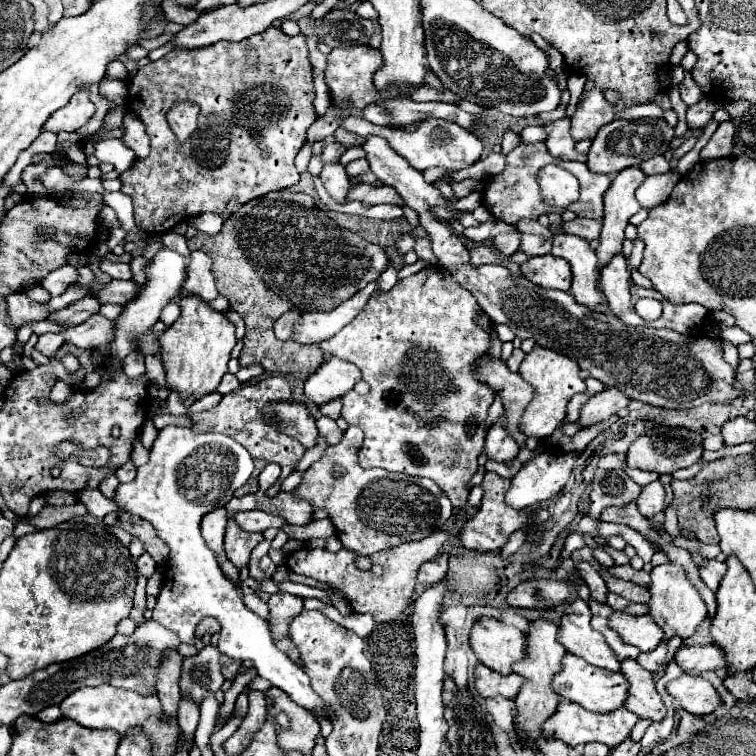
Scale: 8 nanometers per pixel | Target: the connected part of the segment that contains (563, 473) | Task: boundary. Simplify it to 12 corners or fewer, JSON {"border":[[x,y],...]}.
{"border":[[539,453],[513,479],[505,503],[533,507],[555,497],[575,453]]}

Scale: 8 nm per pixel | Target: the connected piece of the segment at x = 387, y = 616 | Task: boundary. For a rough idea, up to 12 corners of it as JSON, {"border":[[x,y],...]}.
{"border":[[447,533],[373,553],[381,577],[349,549],[299,549],[293,573],[339,589],[377,623],[411,603],[419,567],[443,553]]}

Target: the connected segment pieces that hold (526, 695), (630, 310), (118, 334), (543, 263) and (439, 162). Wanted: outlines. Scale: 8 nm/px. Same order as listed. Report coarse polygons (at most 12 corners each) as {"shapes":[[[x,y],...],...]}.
{"shapes":[[[529,623],[517,673],[519,725],[539,741],[559,703],[551,679],[565,649],[557,625]],[[627,259],[601,269],[609,309],[627,325],[649,325],[635,313]],[[161,249],[147,283],[115,319],[111,355],[141,351],[141,337],[179,295],[187,257]],[[551,253],[521,265],[529,281],[545,289],[571,289],[571,267]],[[341,117],[361,137],[379,135],[413,169],[461,171],[483,143],[463,127],[425,119],[415,131]]]}

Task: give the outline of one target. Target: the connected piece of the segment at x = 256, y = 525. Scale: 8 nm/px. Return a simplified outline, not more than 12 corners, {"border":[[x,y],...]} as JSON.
{"border":[[265,511],[235,513],[245,531],[281,529],[287,521]]}

